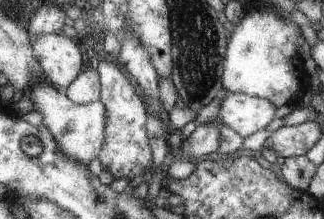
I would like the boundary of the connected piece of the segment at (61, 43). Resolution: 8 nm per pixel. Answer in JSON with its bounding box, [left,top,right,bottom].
[29,33,84,90]

